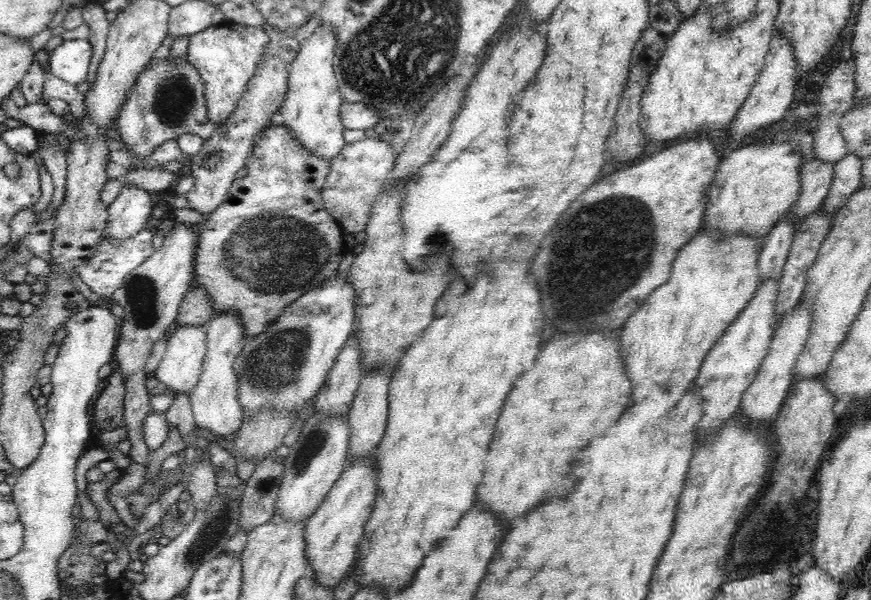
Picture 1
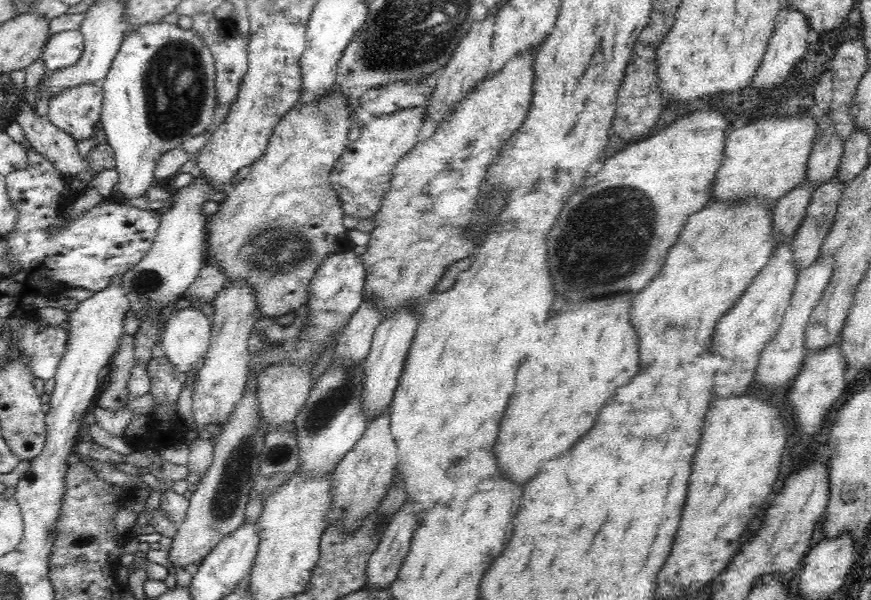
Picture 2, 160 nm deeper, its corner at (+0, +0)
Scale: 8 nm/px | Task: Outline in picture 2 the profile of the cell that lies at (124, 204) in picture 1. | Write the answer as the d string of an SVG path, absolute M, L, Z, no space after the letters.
M160 21L156 25L138 28L136 32L125 32L115 60L101 84L103 103L100 121L107 143L115 152L115 169L120 174L115 187L124 197L112 198L116 204L131 206L126 203L126 199L147 197L154 181L156 162L162 155L168 150L180 147L190 136L205 135L217 105L215 78L212 53L205 48L192 29L184 30L177 24Z

